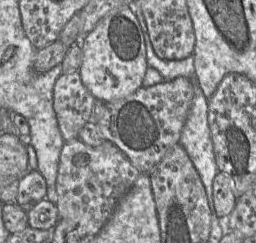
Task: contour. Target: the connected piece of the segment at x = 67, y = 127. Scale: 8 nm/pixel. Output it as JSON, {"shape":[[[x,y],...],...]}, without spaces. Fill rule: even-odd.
{"shape":[[[79,71],[61,74],[53,89],[53,107],[64,141],[78,138],[81,128],[91,119],[95,97],[84,87]]]}

